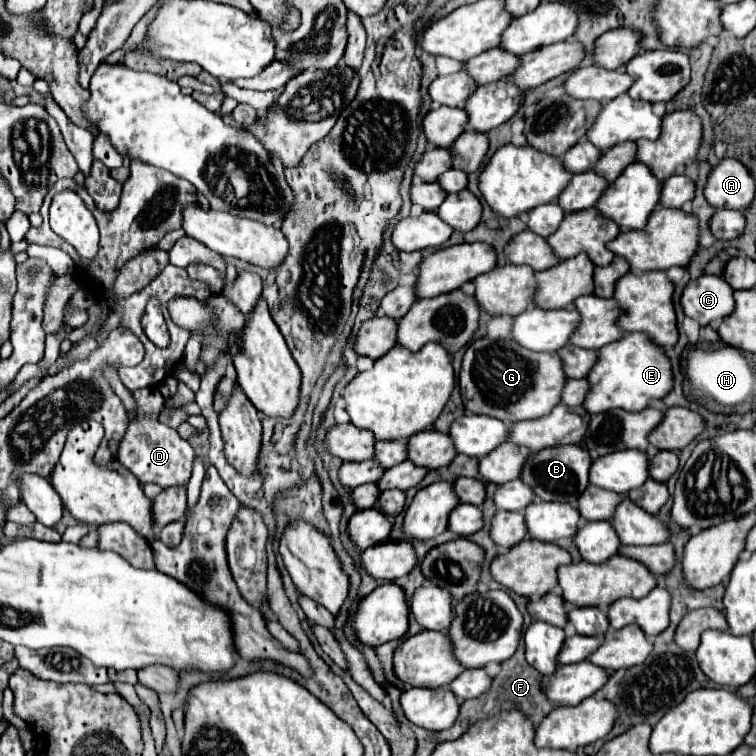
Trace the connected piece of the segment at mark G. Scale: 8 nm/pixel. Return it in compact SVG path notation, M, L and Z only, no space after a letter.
M488 336L474 340L462 360L460 390L466 412L486 414L506 424L520 420L542 418L560 404L568 376L562 370L562 360L552 352L534 352L518 346L512 338L490 340Z

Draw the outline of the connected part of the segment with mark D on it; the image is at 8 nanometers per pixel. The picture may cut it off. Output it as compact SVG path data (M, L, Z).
M140 388L132 392L136 404L138 404L138 418L130 422L128 432L124 440L120 442L116 460L126 466L140 484L154 482L162 488L170 486L186 486L192 476L192 462L194 462L194 450L188 444L188 440L180 438L176 430L168 428L166 424L160 424L158 412L164 406L164 398L158 392L158 388Z

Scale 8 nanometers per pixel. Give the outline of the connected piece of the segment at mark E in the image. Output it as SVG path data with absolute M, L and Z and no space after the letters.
M630 332L622 340L598 350L598 362L586 378L590 382L590 392L582 406L588 414L606 412L610 408L642 410L650 404L650 400L662 400L674 388L672 364L668 356L662 346L654 344L654 340L644 332Z

